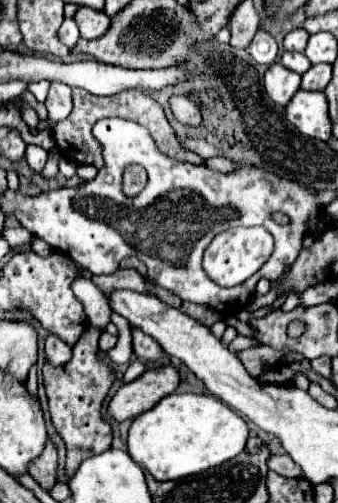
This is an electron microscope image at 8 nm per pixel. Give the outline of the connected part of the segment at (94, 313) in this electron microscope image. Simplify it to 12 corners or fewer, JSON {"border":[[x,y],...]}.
{"border":[[72,283],[90,323],[102,331],[112,309],[94,283]]}

